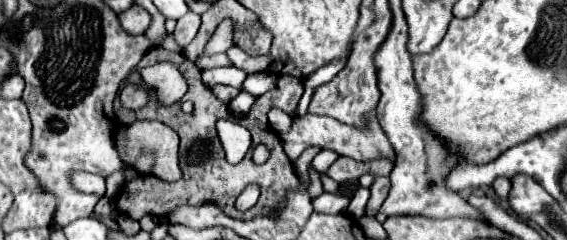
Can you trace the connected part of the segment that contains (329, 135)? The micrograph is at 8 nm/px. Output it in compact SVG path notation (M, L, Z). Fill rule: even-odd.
M371 111L367 113L365 117L365 125L361 127L351 127L351 125L343 125L339 121L333 121L331 117L319 116L319 115L305 115L305 117L299 117L293 121L291 129L287 133L281 135L281 143L285 147L285 153L291 157L291 161L295 161L307 147L311 145L317 145L321 149L331 149L339 155L345 155L345 157L351 157L355 161L371 161L371 159L389 159L395 163L397 155L391 147L391 143L387 141L387 135L383 133L383 127L379 125L379 119L377 119L377 111Z

